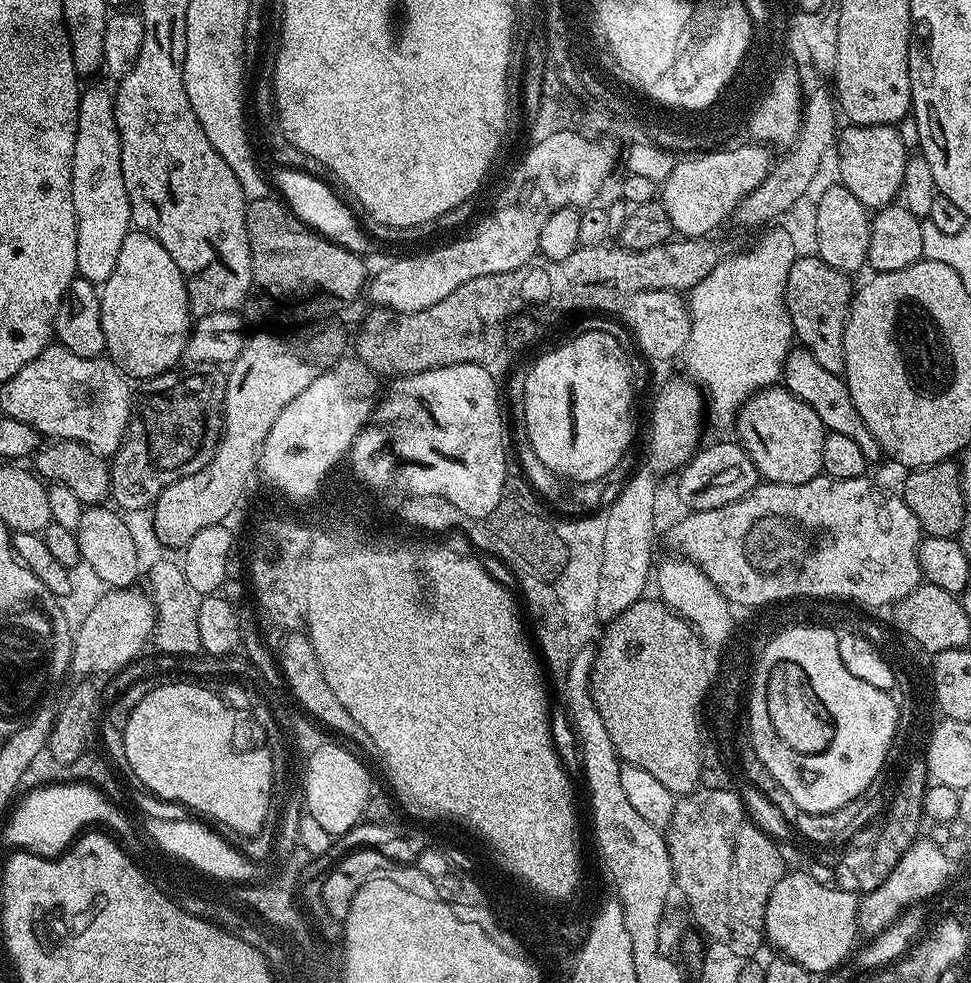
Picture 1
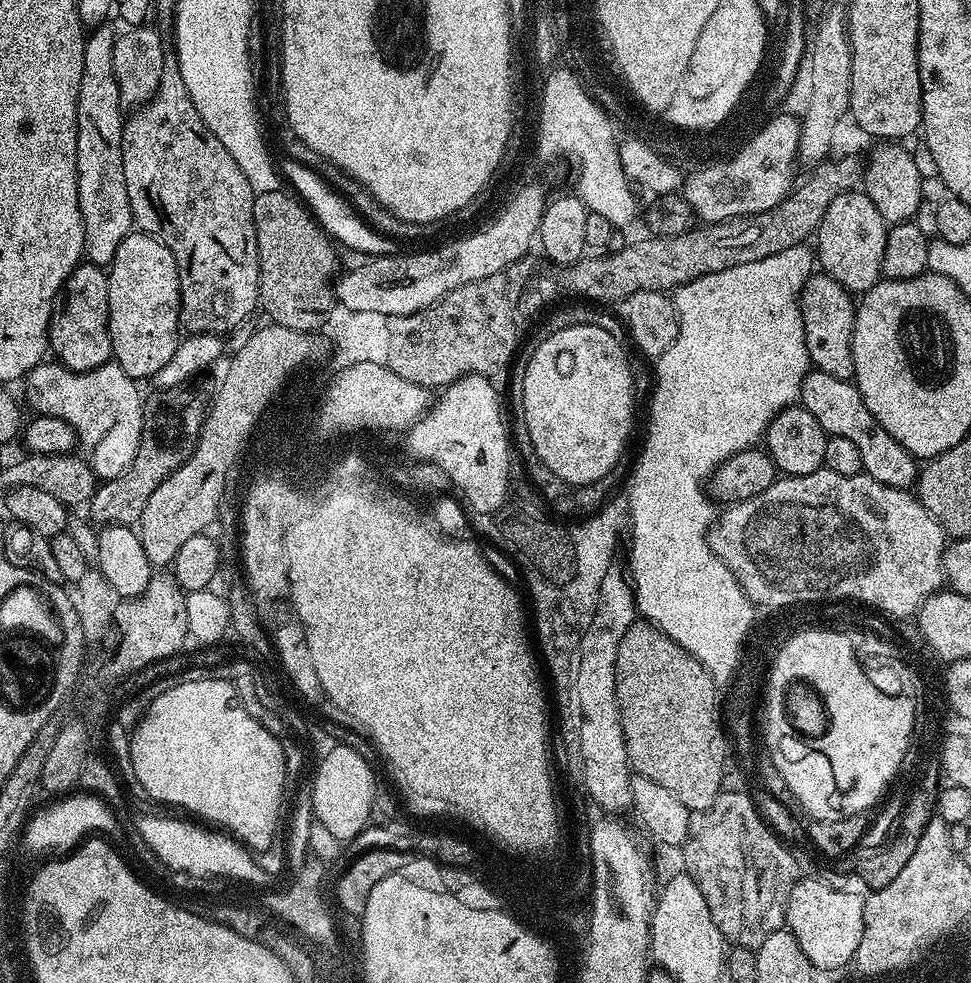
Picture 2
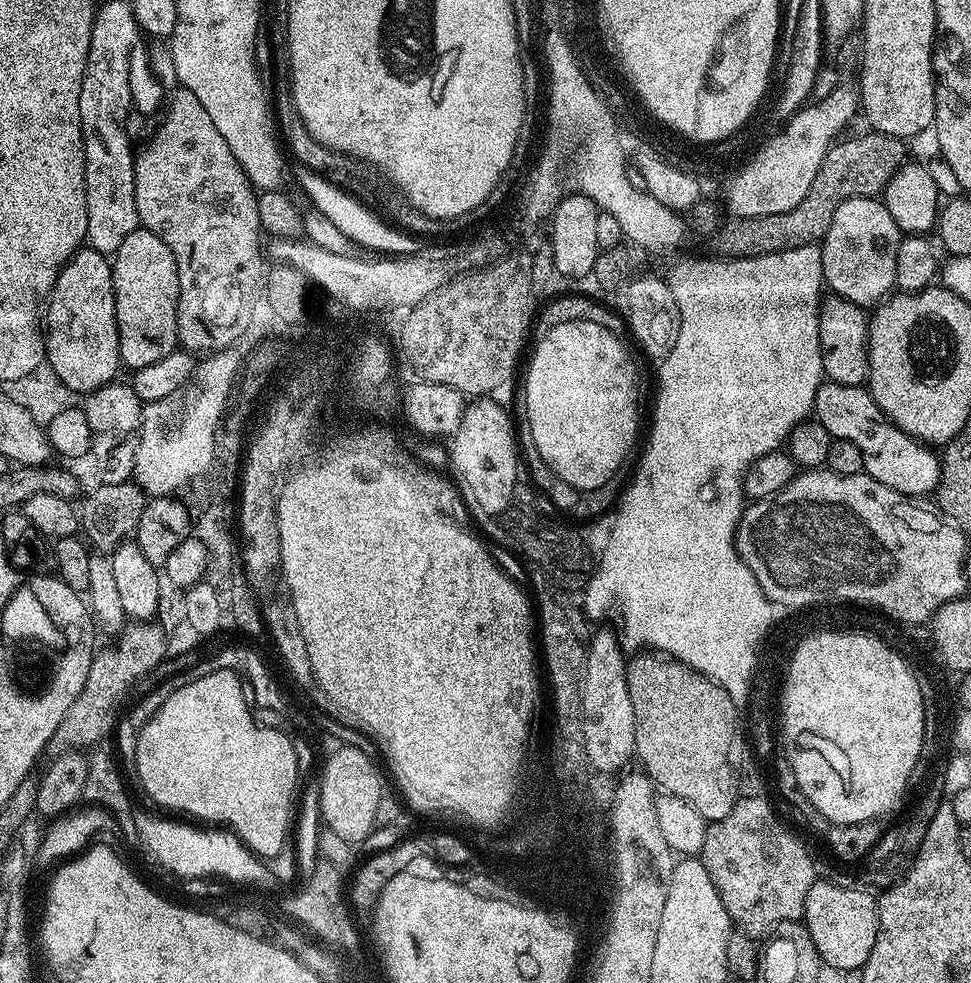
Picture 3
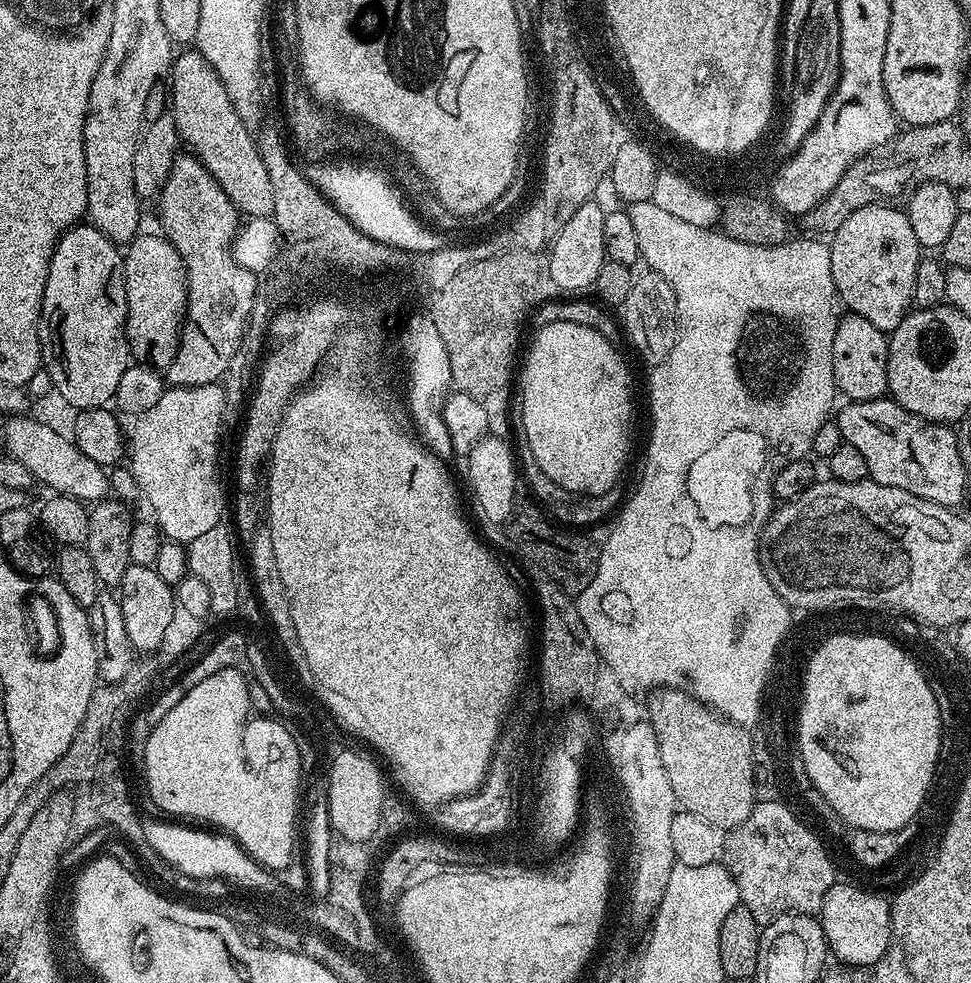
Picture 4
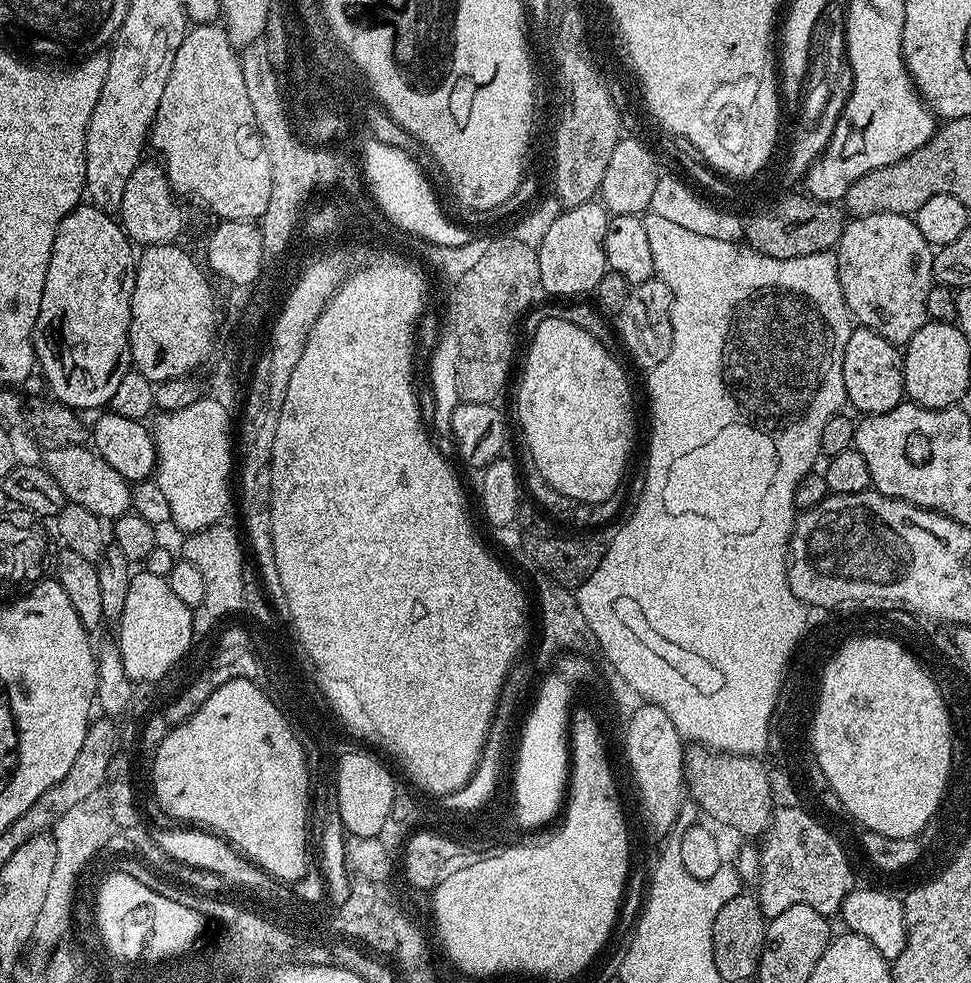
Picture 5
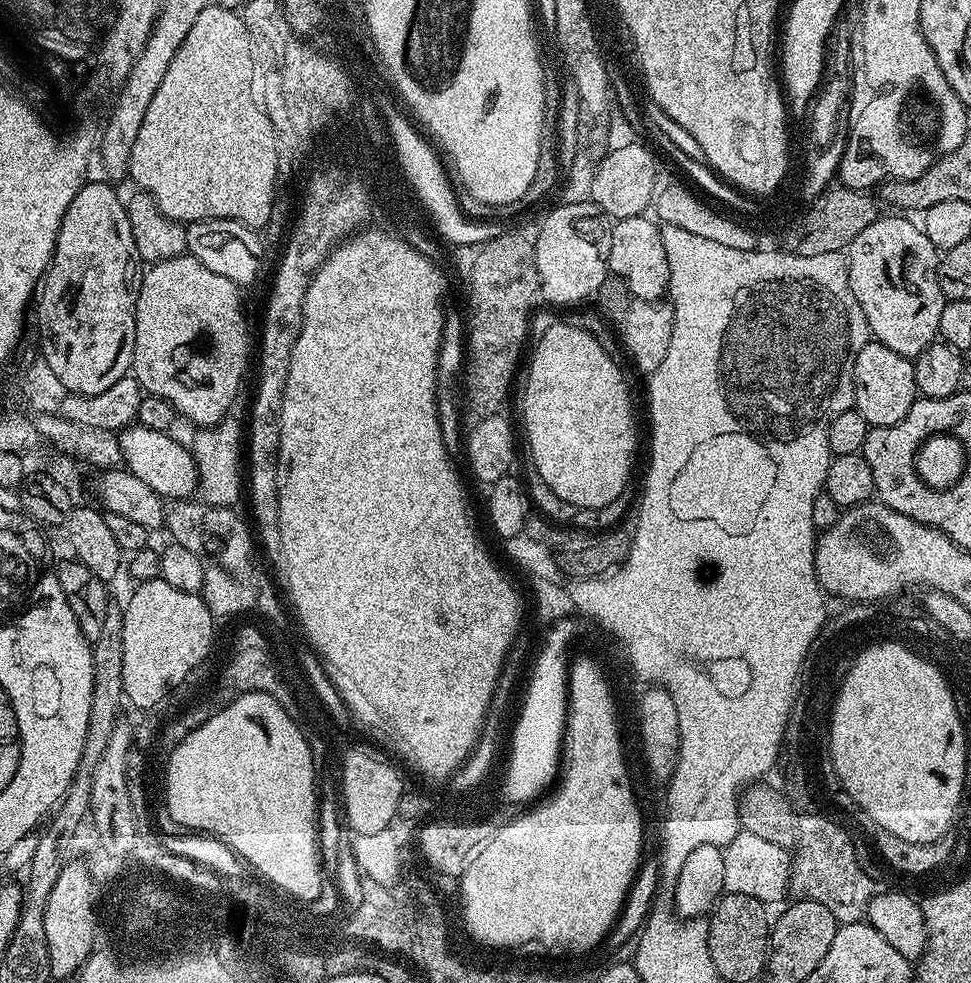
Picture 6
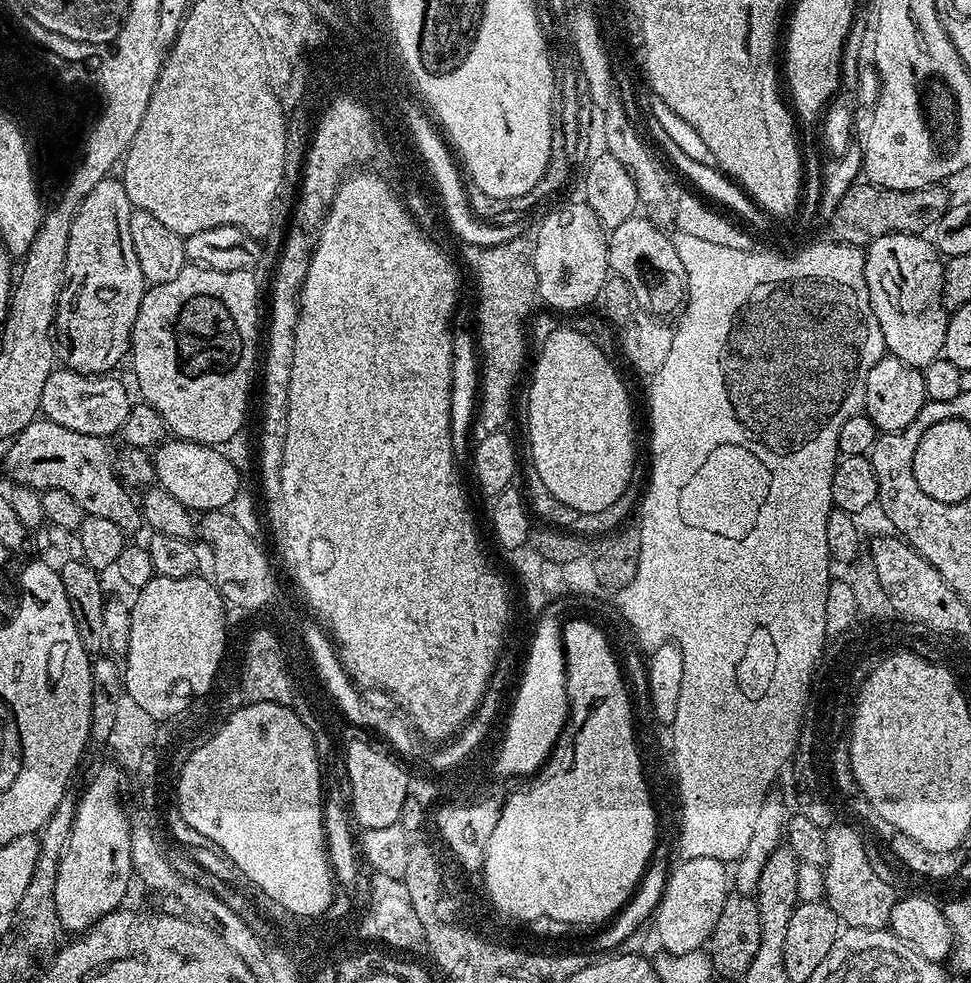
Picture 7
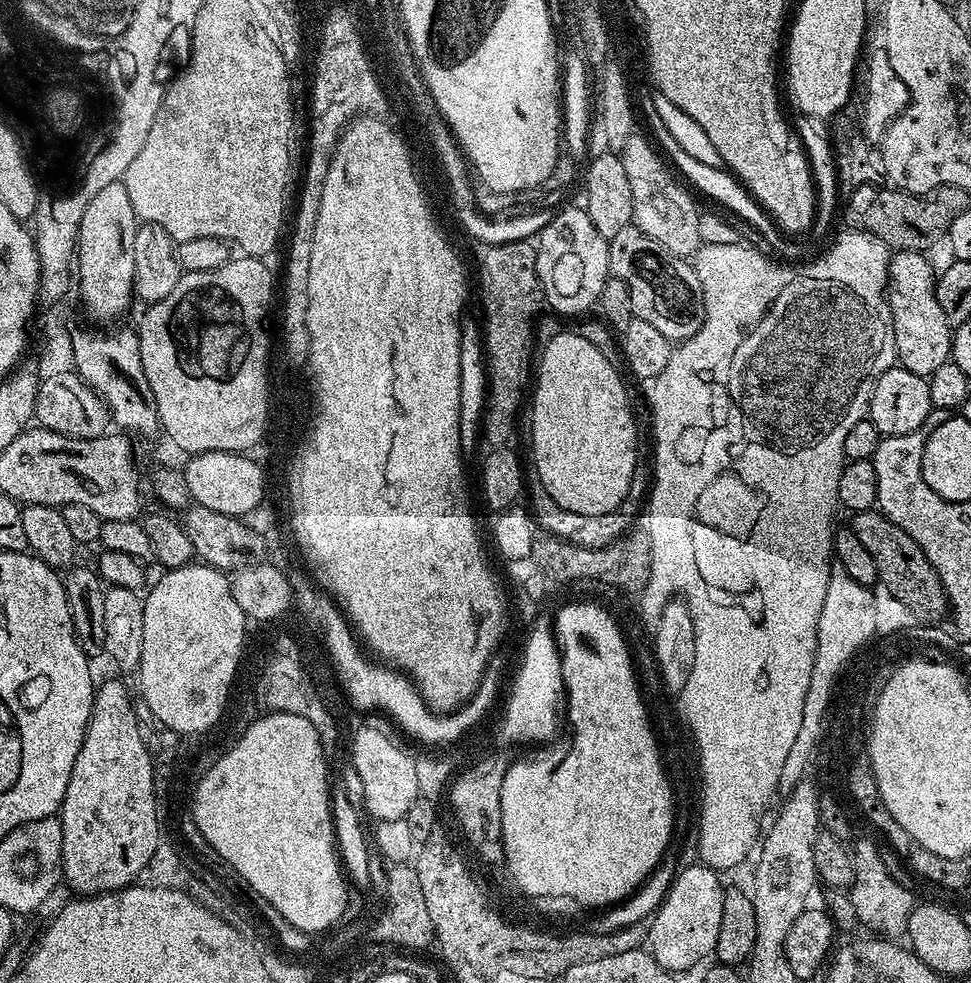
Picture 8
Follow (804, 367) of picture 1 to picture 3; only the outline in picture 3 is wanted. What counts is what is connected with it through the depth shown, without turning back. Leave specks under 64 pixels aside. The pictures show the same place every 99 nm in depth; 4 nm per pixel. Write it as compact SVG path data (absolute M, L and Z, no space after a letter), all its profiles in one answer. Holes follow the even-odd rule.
M825 382L820 385L816 395L816 406L814 409L814 418L831 434L833 440L845 440L854 442L858 450L862 450L862 462L864 463L864 472L870 478L882 482L882 486L890 486L890 490L898 490L898 494L909 498L924 498L927 494L935 493L940 484L940 461L941 457L936 456L931 447L925 444L923 440L915 440L910 434L906 434L874 402L874 398L869 394L867 387L864 386L846 386L845 384L833 384Z

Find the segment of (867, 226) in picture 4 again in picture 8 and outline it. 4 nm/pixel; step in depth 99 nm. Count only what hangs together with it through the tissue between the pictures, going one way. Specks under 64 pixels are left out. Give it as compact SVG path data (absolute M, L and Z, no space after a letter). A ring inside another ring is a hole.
M893 251L888 261L891 291L887 293L899 367L925 378L932 376L938 366L949 363L954 331L953 325L946 322L946 314L942 314L942 306L938 306L937 273L932 272L932 264L928 258L923 252Z

